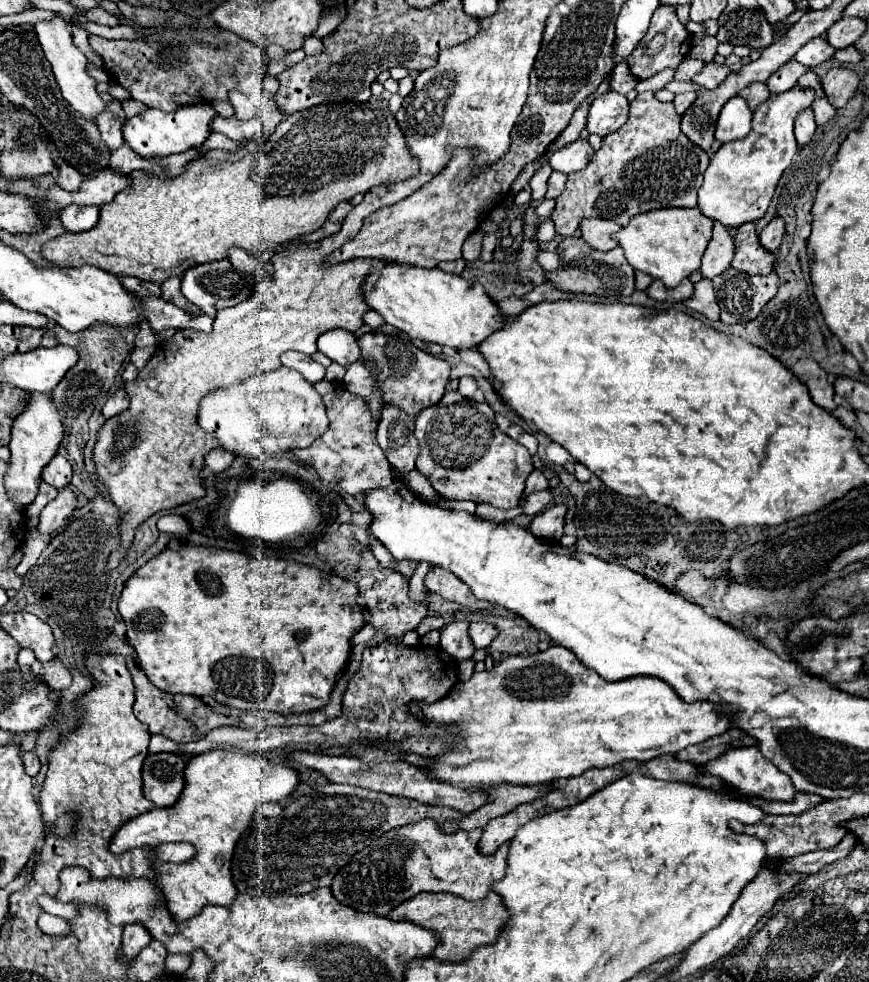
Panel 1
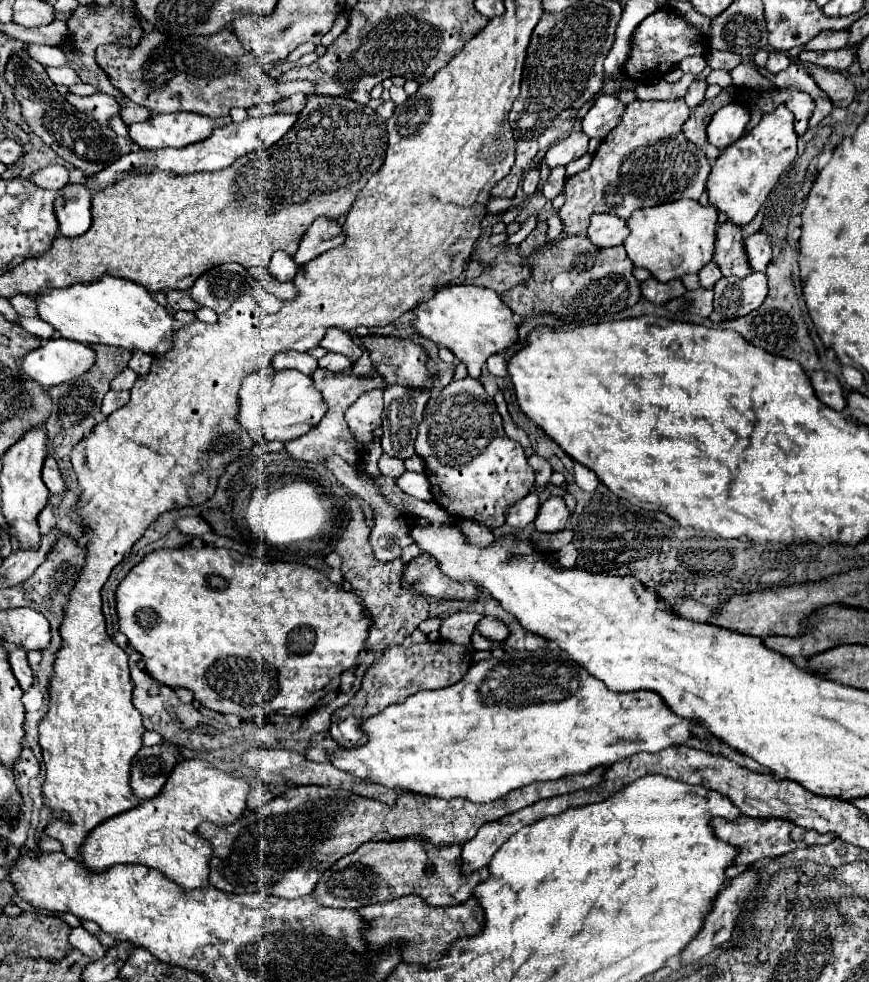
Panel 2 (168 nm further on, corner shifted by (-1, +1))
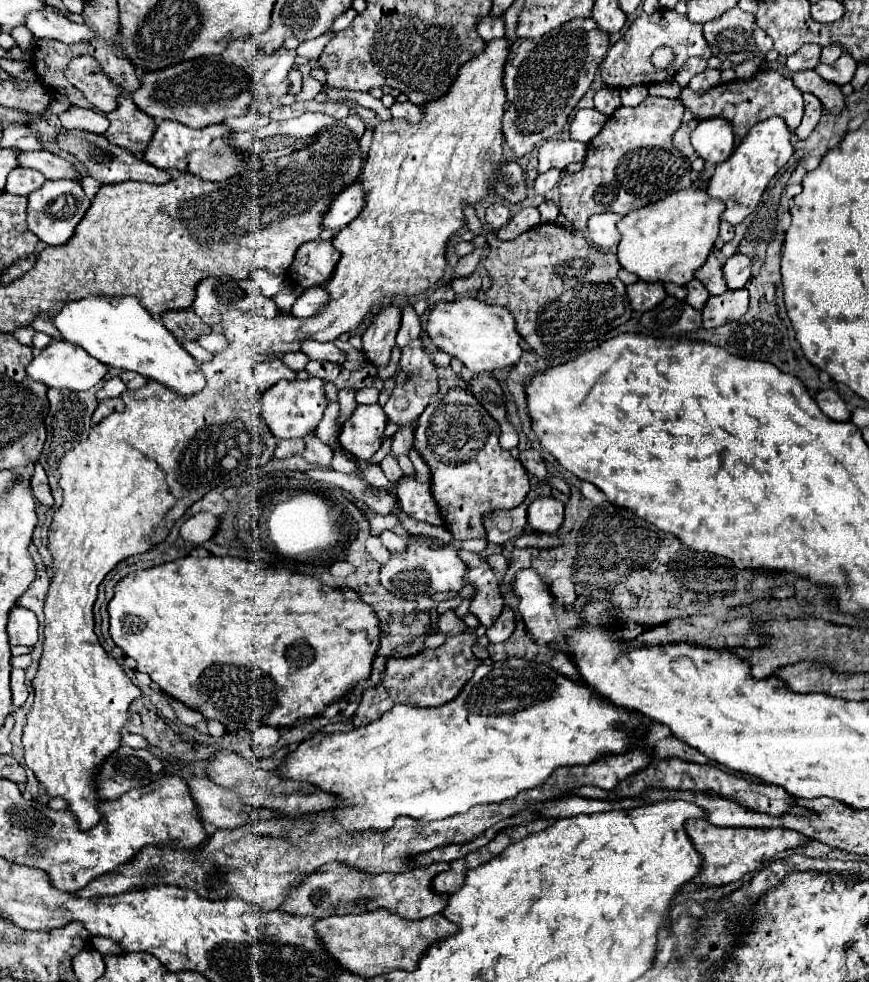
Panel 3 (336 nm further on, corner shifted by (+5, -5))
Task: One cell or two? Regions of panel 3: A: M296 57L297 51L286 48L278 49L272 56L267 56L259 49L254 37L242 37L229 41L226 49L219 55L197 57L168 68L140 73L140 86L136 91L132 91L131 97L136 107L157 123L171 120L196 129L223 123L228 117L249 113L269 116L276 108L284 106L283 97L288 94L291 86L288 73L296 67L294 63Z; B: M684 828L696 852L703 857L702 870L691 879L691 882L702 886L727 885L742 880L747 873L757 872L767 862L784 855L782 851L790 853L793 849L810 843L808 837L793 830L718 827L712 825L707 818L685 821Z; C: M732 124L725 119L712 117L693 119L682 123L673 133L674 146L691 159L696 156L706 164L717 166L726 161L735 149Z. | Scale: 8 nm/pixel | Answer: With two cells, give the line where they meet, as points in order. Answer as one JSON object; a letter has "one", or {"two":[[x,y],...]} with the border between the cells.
{"A":"one","B":"one","C":{"two":[[700,120],[690,134],[691,146],[697,155]]}}

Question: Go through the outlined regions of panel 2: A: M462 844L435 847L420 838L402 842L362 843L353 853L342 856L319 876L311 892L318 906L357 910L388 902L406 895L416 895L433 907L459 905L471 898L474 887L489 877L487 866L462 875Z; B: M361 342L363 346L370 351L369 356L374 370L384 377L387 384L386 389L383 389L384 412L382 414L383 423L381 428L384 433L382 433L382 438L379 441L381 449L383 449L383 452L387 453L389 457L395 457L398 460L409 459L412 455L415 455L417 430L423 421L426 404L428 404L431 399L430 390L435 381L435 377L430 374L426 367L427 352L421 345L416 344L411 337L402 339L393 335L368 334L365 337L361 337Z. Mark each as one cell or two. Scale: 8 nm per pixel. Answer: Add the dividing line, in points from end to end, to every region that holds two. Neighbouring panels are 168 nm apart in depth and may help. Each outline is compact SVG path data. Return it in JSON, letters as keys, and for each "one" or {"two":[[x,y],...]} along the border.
{"A":"one","B":{"two":[[387,385],[401,383],[407,386],[426,387],[429,390]]}}

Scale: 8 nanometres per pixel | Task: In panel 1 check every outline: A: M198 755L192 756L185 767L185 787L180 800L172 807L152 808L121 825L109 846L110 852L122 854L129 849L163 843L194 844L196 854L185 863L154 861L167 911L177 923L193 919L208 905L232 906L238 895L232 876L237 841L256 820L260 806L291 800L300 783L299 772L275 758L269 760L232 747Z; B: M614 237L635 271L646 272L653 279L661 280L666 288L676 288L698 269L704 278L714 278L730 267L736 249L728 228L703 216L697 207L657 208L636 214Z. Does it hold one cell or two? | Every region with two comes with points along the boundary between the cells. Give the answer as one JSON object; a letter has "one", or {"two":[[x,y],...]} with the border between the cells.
{"A":"one","B":{"two":[[714,221],[711,228],[711,237],[701,258],[700,268]]}}

